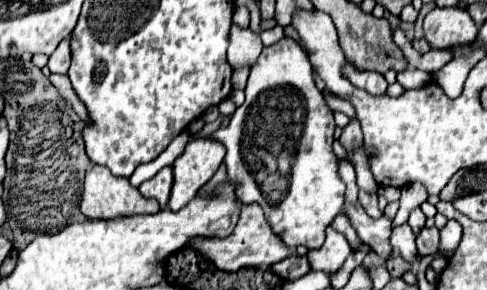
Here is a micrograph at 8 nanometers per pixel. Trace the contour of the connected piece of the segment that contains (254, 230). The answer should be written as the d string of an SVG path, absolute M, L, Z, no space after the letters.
M243 204L243 212L241 218L233 230L231 236L227 238L213 238L213 240L189 240L191 248L197 248L197 252L201 252L203 256L207 256L209 260L213 260L213 264L221 270L227 272L235 272L237 268L269 268L289 256L295 254L293 248L287 248L277 236L273 236L261 208L253 206L253 204Z

